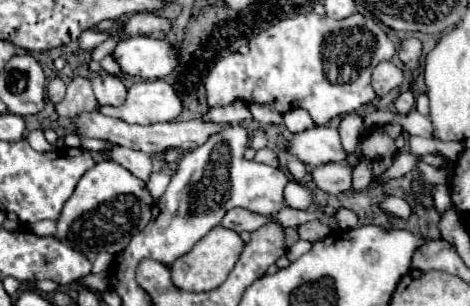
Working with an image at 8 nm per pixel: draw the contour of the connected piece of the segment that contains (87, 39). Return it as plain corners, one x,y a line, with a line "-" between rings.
94,29
85,30
80,35
78,42
79,47
83,50
90,51
108,38
112,37
114,34
116,34
118,31
114,32
97,32

